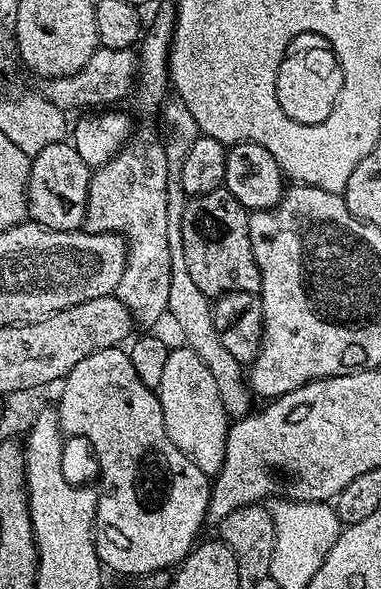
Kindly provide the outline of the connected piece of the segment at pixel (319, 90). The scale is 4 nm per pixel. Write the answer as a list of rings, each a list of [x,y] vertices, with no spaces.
[[[301,33],[293,37],[276,71],[276,99],[280,111],[296,123],[324,123],[324,119],[332,115],[341,90],[342,68],[328,39],[315,33]]]

